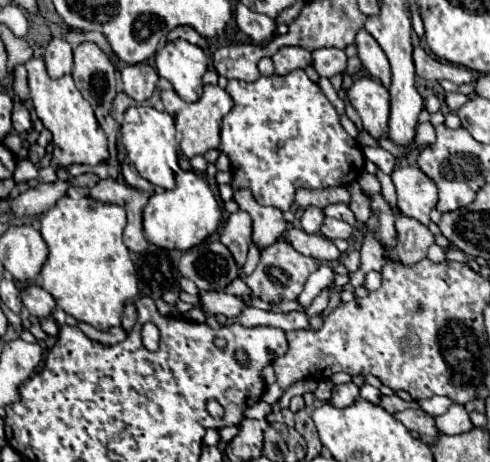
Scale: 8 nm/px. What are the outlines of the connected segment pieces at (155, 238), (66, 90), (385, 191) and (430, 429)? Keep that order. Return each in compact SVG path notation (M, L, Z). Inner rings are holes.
M176 171L176 187L172 191L154 191L144 207L144 235L162 249L188 251L208 239L220 225L220 207L210 191L208 181L194 171Z
M32 57L26 63L26 69L28 69L28 85L36 107L36 115L44 123L44 127L52 133L52 143L54 143L52 163L56 163L56 167L68 167L70 163L98 165L109 159L106 133L98 125L90 103L76 89L72 75L52 79L44 67L42 57Z
M378 171L376 177L378 177L380 183L382 183L382 195L384 195L384 199L388 199L388 203L392 203L392 207L396 207L396 189L394 189L394 183L392 183L390 175Z
M406 409L406 411L398 411L394 413L394 417L406 425L406 429L414 431L416 435L420 435L420 439L424 443L432 443L434 437L438 435L438 429L434 425L434 417L430 417L428 413L424 413L422 409Z

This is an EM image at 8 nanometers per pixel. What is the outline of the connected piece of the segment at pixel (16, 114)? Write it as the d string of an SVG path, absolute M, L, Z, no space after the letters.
M16 99L14 101L14 109L12 109L12 125L14 125L14 129L18 131L18 133L26 133L26 131L30 131L30 127L32 127L32 123L30 123L30 113L28 113L28 109Z

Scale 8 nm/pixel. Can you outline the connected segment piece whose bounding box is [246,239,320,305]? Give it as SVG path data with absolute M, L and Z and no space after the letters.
M278 239L276 243L272 243L260 253L260 263L254 269L254 273L246 279L246 285L258 299L272 303L272 305L280 303L282 299L298 299L298 295L304 289L306 279L310 277L310 273L318 269L318 265L320 263L314 257L302 255L290 243L286 243L286 239Z

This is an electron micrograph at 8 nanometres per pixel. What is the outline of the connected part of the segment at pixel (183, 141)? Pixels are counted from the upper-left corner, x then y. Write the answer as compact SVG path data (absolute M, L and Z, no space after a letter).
M204 85L204 95L194 103L186 103L184 99L180 99L174 89L162 91L162 103L164 103L166 111L174 117L176 131L180 137L180 149L188 159L194 155L204 155L210 149L218 149L222 117L232 109L232 97L222 87Z

